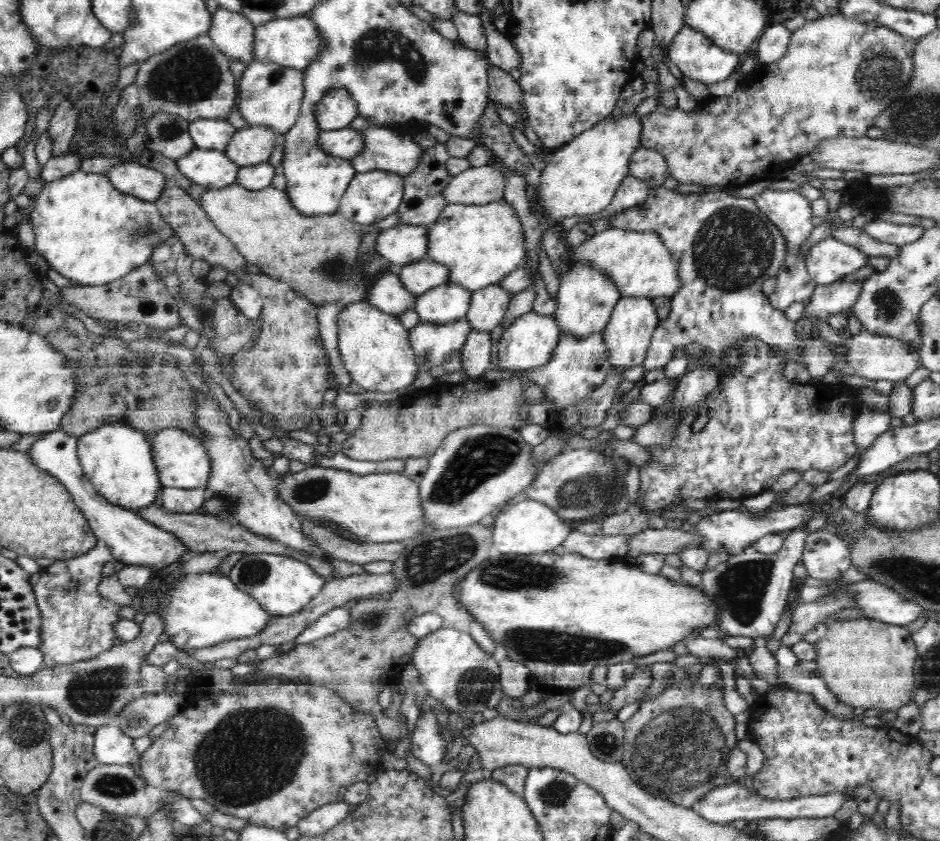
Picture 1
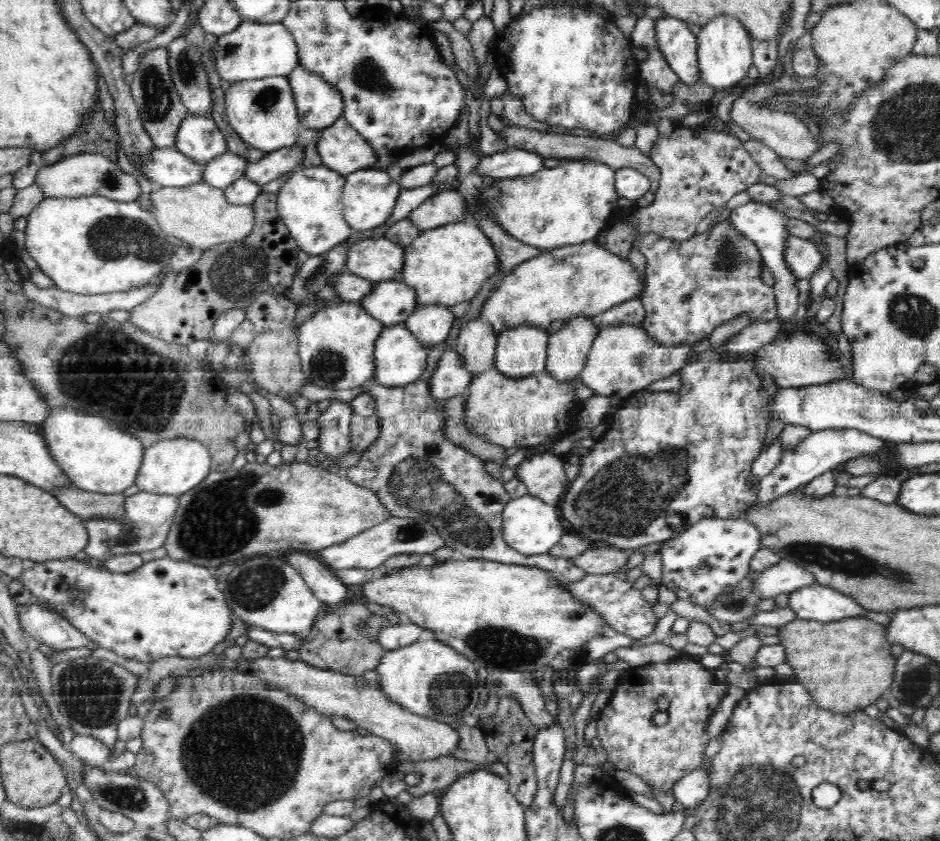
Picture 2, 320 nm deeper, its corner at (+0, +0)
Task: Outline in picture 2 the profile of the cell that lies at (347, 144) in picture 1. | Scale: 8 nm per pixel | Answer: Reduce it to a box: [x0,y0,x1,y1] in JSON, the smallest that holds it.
[243,146,304,186]

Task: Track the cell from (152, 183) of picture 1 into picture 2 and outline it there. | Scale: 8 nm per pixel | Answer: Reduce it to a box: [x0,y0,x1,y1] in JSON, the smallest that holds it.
[35,153,140,201]

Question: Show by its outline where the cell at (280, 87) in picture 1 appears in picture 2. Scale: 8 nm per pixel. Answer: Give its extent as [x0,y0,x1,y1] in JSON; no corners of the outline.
[223,76,300,153]

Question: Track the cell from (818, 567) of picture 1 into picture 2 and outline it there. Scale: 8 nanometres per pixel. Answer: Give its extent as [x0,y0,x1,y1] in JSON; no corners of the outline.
[751,560,816,598]

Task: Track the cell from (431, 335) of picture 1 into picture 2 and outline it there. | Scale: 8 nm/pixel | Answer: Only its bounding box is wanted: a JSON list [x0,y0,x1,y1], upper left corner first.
[372,323,432,386]

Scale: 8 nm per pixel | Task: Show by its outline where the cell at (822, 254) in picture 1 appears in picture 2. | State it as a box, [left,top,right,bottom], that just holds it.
[787,238,824,279]

